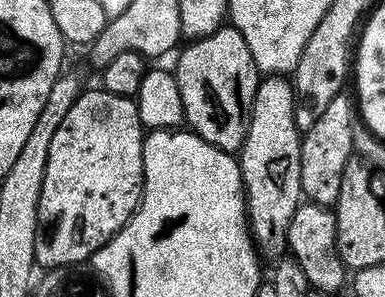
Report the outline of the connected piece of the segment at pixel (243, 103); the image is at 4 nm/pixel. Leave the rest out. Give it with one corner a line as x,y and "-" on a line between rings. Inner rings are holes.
229,23
223,24
214,34
191,40
187,45
187,49
178,57
183,70
175,68
174,78
186,87
202,85
206,81
207,97
202,102
184,100
185,124
217,149
231,155
237,154
246,138
252,103
260,82
252,51
248,51
244,35
240,35
240,31

